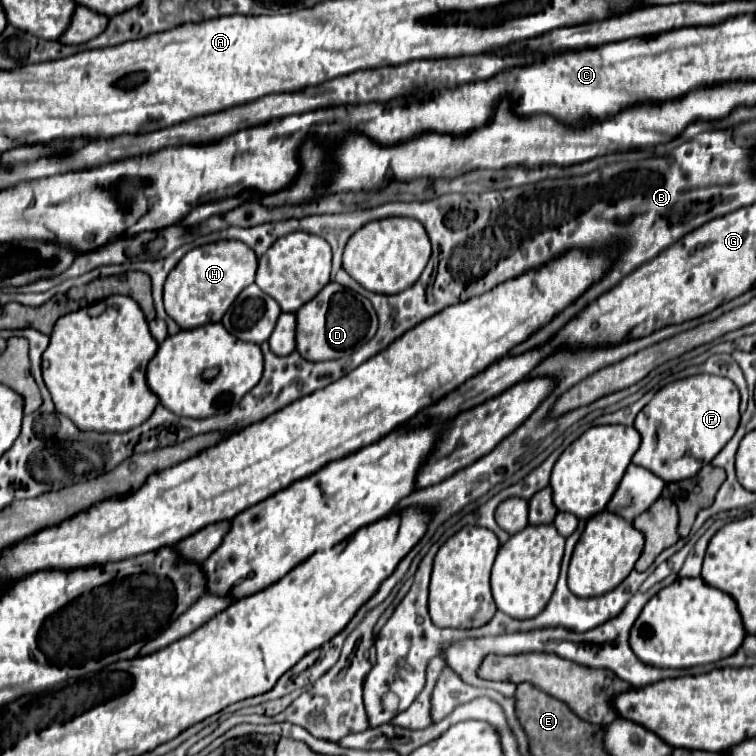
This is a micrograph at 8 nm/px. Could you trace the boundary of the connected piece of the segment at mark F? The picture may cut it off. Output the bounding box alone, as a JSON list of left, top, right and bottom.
[633,375,739,483]

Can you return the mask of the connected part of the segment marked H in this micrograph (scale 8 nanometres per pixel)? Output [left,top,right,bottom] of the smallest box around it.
[165,241,257,329]

